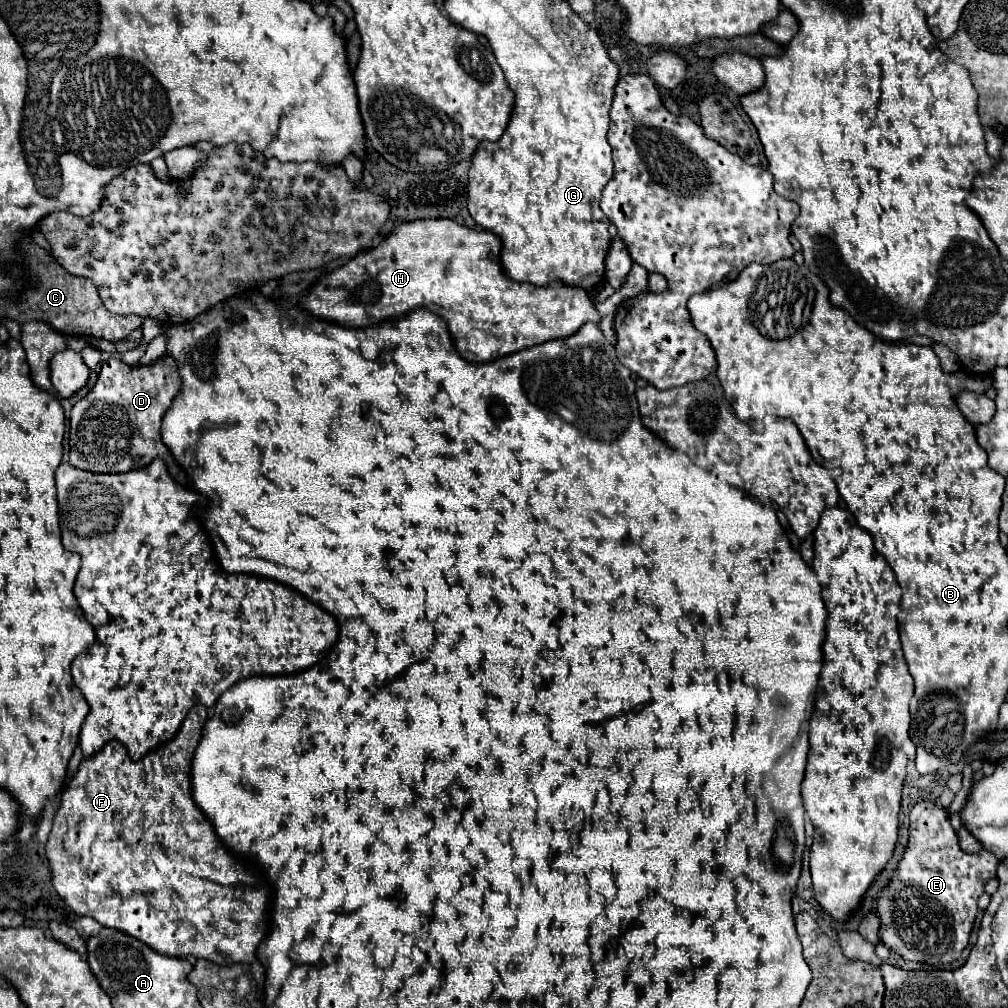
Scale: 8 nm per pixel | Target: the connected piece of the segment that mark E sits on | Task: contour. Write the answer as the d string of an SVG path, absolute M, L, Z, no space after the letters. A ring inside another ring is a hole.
M920 800L910 810L908 824L908 846L902 854L902 860L892 870L890 882L876 894L876 912L880 918L880 944L888 946L892 952L904 960L922 962L934 968L954 962L962 950L968 946L972 924L978 912L978 898L984 892L984 884L996 876L998 858L988 850L976 854L966 854L958 846L958 836L950 826L950 816L944 808L934 802Z

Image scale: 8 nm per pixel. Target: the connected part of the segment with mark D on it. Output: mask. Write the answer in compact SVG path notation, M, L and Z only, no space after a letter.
M172 356L160 358L150 366L128 366L118 358L102 364L96 386L74 404L70 414L70 464L96 472L120 474L148 466L154 458L168 462L174 482L188 486L188 476L176 464L168 448L160 440L160 424L164 412L180 392L180 374Z

